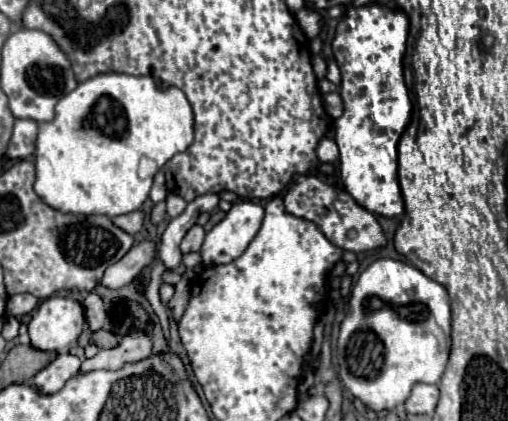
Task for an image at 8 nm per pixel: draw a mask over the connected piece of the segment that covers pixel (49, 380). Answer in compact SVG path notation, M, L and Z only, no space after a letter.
M58 354L44 370L40 370L32 386L36 386L44 394L54 394L62 390L62 386L80 370L80 358L72 354Z

